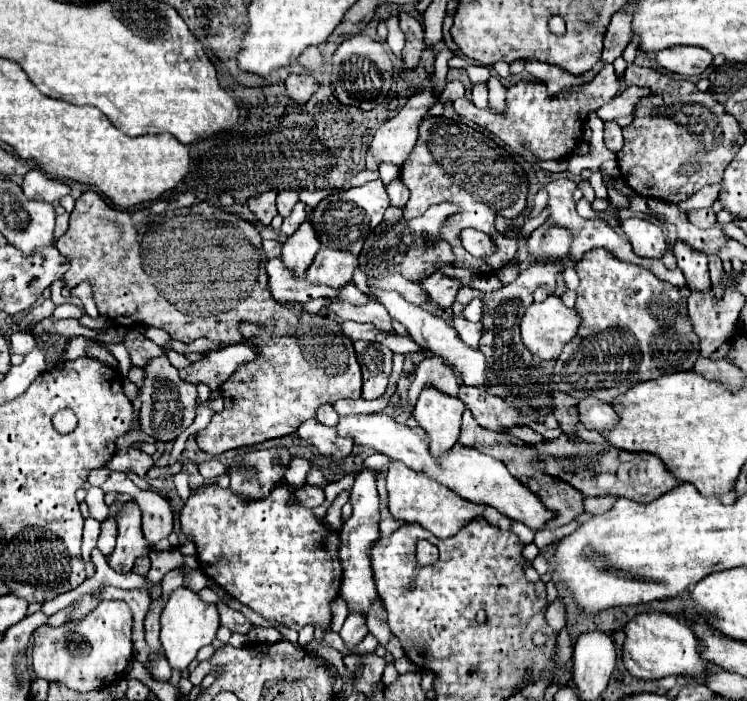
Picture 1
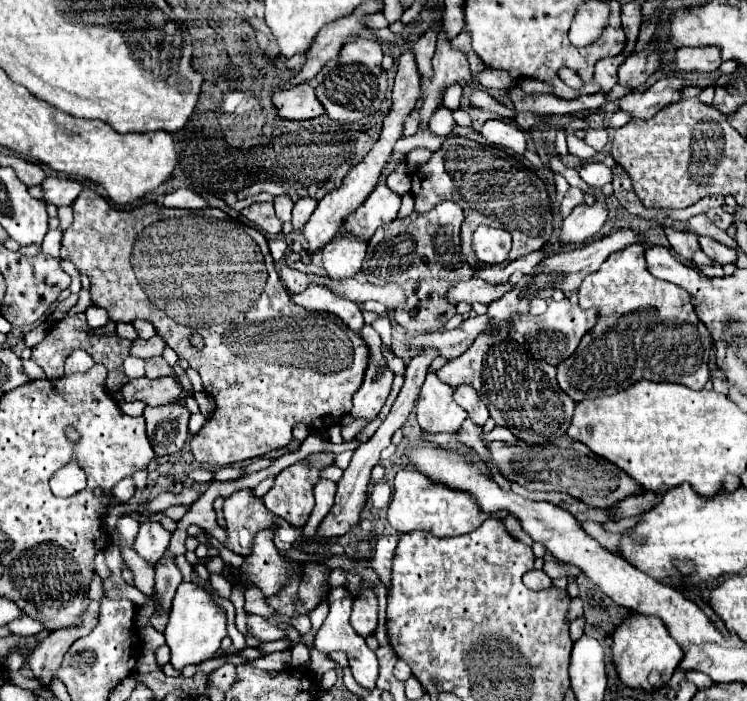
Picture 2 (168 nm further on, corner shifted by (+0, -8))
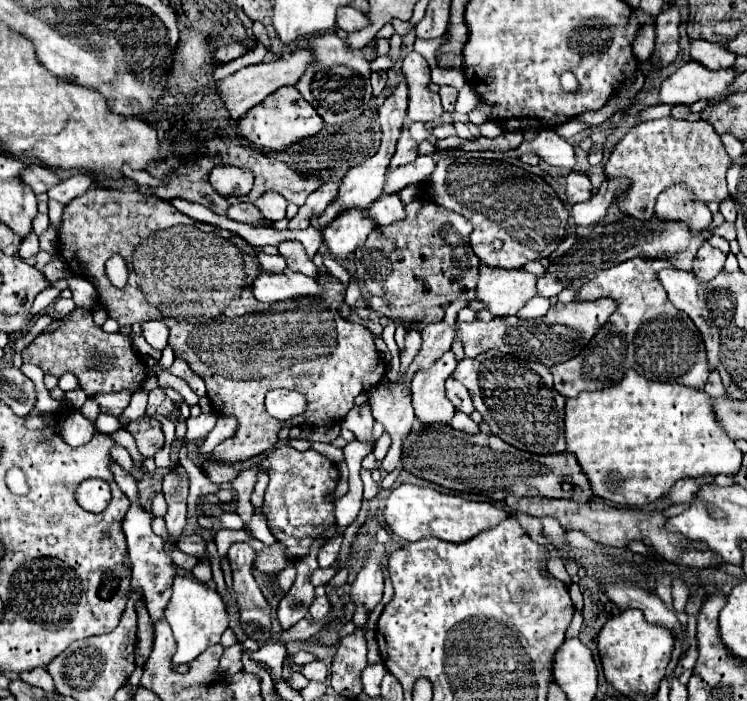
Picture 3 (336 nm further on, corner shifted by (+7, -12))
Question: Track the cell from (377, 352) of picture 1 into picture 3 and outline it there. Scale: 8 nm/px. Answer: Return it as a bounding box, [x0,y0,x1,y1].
[341,404,373,442]

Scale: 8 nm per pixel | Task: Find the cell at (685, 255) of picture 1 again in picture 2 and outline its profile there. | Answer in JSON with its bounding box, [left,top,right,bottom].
[664,228,700,262]

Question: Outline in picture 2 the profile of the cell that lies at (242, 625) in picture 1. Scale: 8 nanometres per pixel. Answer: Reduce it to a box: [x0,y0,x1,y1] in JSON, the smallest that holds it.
[246,614,286,642]

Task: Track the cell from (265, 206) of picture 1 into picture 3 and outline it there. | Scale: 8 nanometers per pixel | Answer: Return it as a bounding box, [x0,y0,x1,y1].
[227,202,265,226]

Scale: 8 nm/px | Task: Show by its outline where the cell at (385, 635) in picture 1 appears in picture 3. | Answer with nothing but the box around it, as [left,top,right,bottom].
[311,567,336,586]

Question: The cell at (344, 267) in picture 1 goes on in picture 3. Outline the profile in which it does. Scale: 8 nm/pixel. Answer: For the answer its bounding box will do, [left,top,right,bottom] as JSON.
[325,208,377,258]

